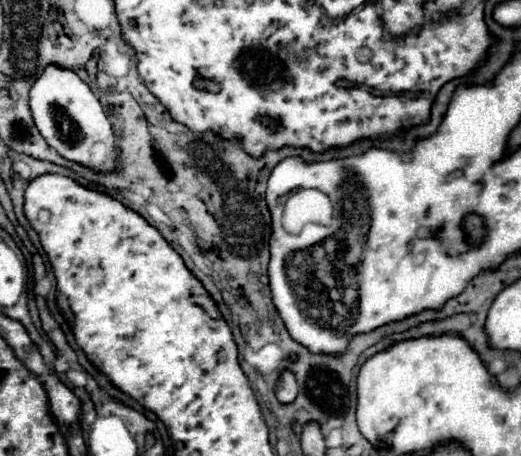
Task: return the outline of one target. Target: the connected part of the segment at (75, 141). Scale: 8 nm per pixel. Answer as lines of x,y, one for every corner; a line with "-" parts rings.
48,64
44,74
32,84
30,90
30,112
36,128
44,140
64,158
74,160
98,172
114,170
116,146
112,126
102,112
98,98
92,94
90,86
78,78
74,70

